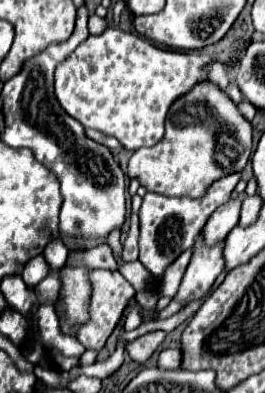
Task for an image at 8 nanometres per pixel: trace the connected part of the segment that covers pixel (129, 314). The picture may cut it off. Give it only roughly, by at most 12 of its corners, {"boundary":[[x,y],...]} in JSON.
{"boundary":[[138,303],[126,311],[124,329],[136,329],[140,319]]}

